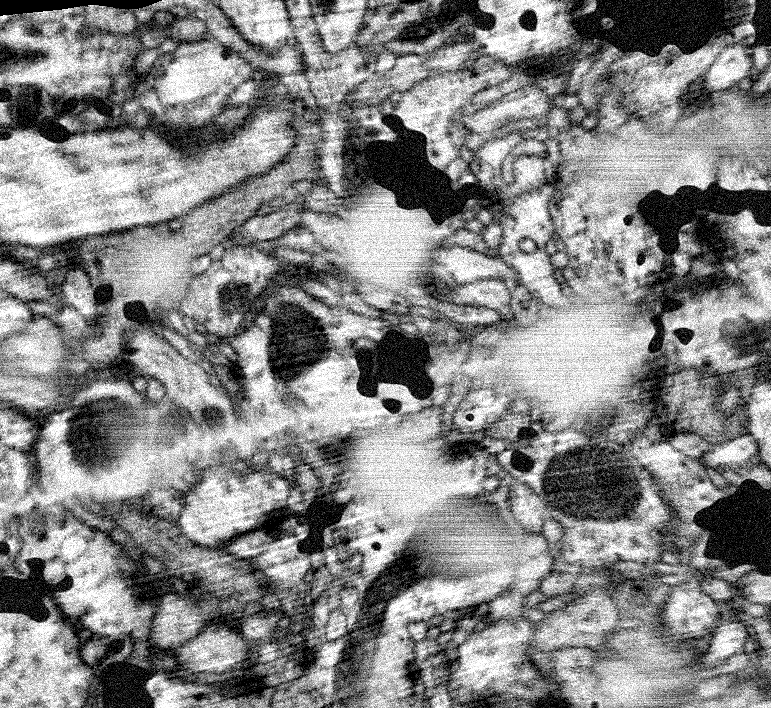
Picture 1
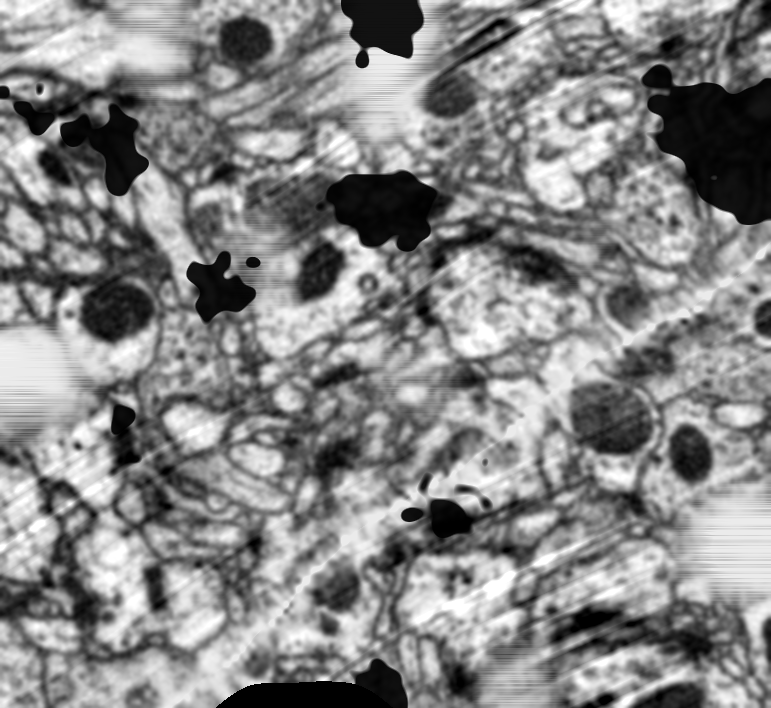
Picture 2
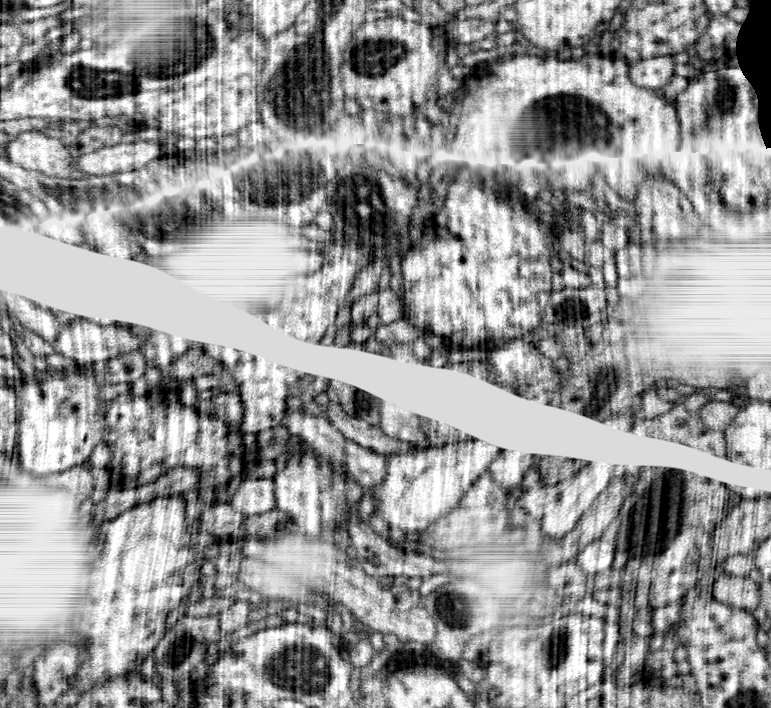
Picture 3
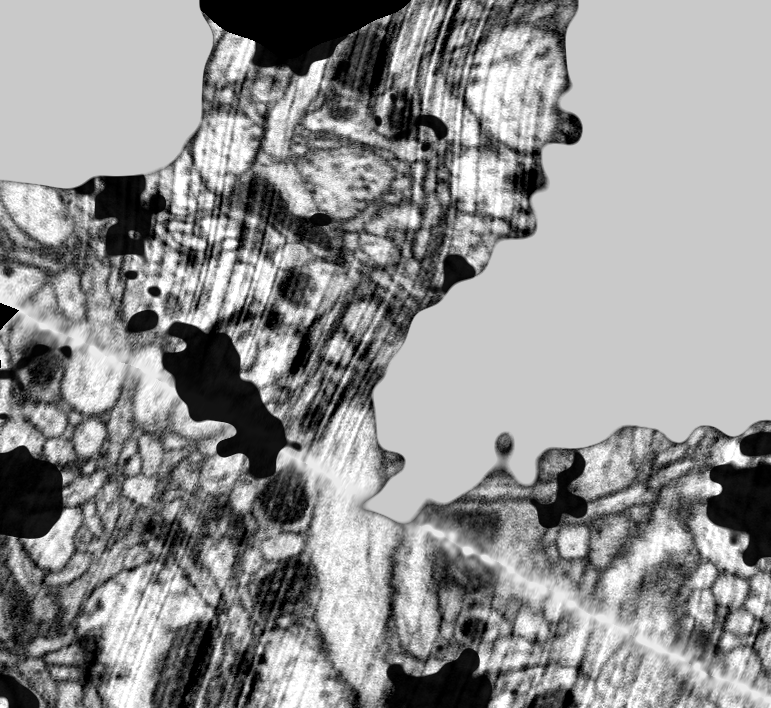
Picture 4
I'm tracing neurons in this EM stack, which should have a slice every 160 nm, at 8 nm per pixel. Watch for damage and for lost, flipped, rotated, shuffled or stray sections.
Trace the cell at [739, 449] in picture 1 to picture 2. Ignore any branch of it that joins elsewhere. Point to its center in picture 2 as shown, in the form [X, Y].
[742, 416]

